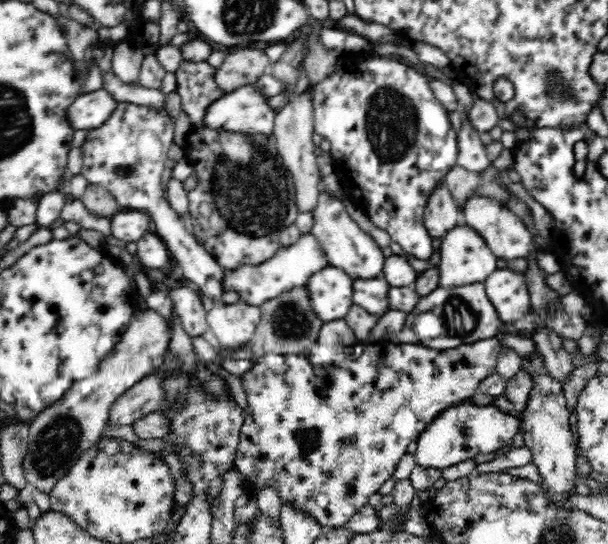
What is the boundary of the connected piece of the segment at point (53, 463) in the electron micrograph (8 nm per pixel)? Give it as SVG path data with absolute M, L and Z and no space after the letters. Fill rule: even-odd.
M140 310L138 315L92 375L72 382L60 399L29 419L28 443L21 459L21 470L26 483L36 487L41 495L47 494L58 483L84 450L100 441L106 431L112 403L154 367L171 360L168 344L173 332L168 330L166 322L154 310Z

